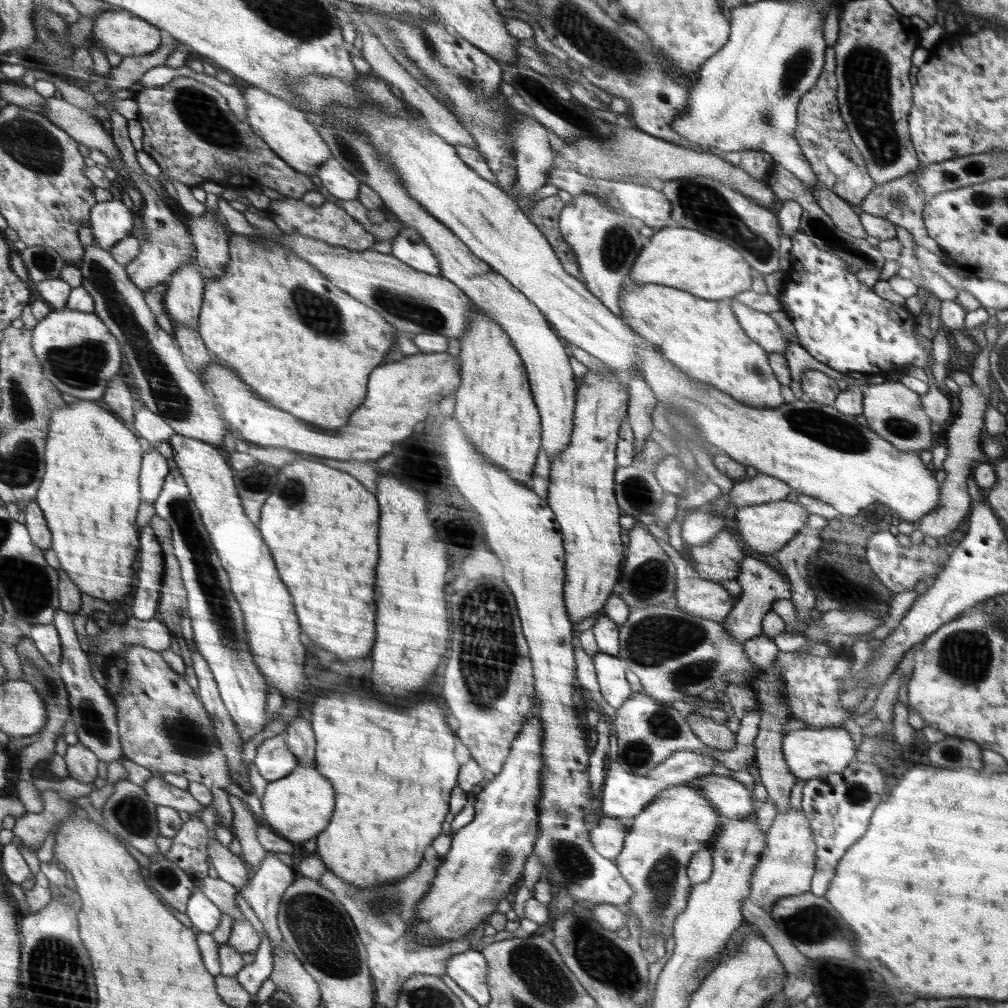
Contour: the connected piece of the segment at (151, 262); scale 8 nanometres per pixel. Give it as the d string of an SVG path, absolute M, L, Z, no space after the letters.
M113 110L113 135L117 145L121 148L123 159L126 161L127 168L132 172L132 180L136 182L137 187L142 192L143 200L145 202L145 212L142 218L144 228L149 232L149 241L143 244L142 252L127 265L128 272L132 280L146 292L157 287L159 284L165 283L175 276L183 266L192 264L195 260L195 253L197 254L197 247L192 235L190 225L184 224L182 220L178 219L178 210L171 204L167 203L161 194L152 188L149 180L145 178L147 172L140 164L140 151L133 141L133 137L129 132L129 120L126 116L122 116L118 110Z

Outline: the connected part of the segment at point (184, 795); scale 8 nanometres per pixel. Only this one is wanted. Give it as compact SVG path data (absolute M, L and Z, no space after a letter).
M163 777L151 778L144 788L150 795L150 800L158 806L173 807L189 814L205 810L205 805L200 804L189 790L174 786Z

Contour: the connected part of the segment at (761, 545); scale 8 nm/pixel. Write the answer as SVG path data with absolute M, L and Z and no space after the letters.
M784 499L782 501L754 503L736 511L735 530L741 536L741 540L747 542L749 548L755 548L768 554L775 554L797 535L797 532L805 526L809 516L809 512L796 501L790 502Z

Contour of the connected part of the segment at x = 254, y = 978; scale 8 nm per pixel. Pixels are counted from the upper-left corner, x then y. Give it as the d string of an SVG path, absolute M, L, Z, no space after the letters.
M266 931L263 932L259 948L254 954L256 955L255 960L240 971L237 979L255 997L262 983L268 980L273 971L271 945Z

